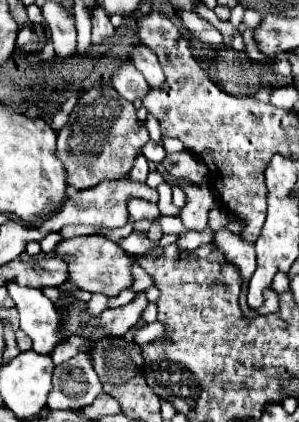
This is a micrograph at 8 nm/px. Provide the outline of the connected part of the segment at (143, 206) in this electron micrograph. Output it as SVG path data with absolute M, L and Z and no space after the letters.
M129 201L129 213L133 221L141 221L141 219L155 221L161 217L157 203L149 203L149 201Z

